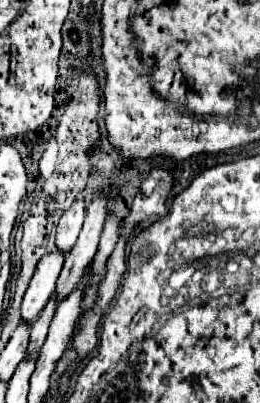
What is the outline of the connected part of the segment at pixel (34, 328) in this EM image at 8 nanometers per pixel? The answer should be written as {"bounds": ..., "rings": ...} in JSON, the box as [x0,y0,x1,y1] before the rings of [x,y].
{"bounds":[27,295,55,357],"rings":[[[53,295],[51,301],[45,305],[45,309],[43,309],[41,315],[37,317],[37,321],[31,325],[31,341],[29,341],[29,347],[27,347],[27,357],[31,357],[31,355],[35,355],[35,353],[41,351],[53,315],[55,315],[55,295]]]}

